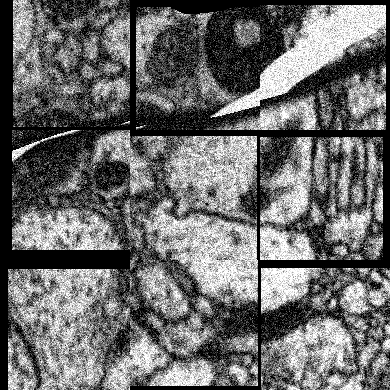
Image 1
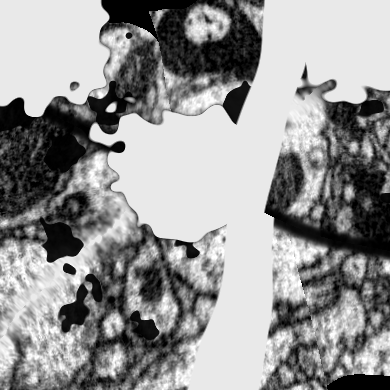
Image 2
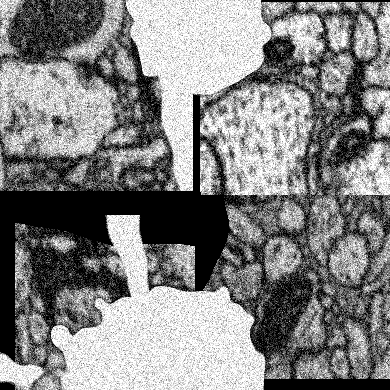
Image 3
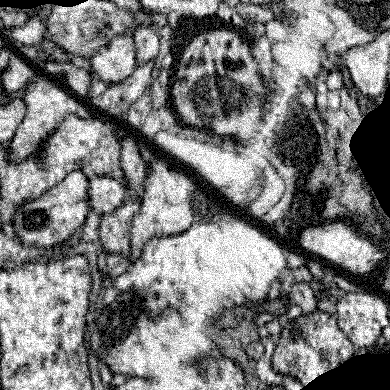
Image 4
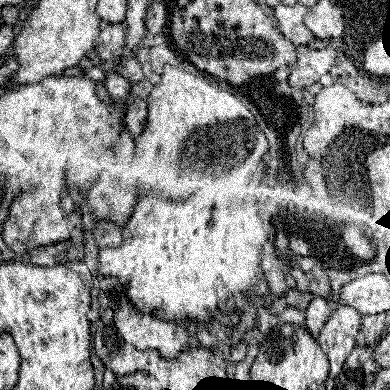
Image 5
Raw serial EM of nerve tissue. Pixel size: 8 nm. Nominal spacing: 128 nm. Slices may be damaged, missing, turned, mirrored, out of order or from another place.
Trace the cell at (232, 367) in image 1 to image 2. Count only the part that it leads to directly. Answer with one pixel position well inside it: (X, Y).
(286, 375)

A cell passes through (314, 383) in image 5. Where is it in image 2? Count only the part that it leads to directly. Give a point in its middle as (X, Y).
(345, 324)

